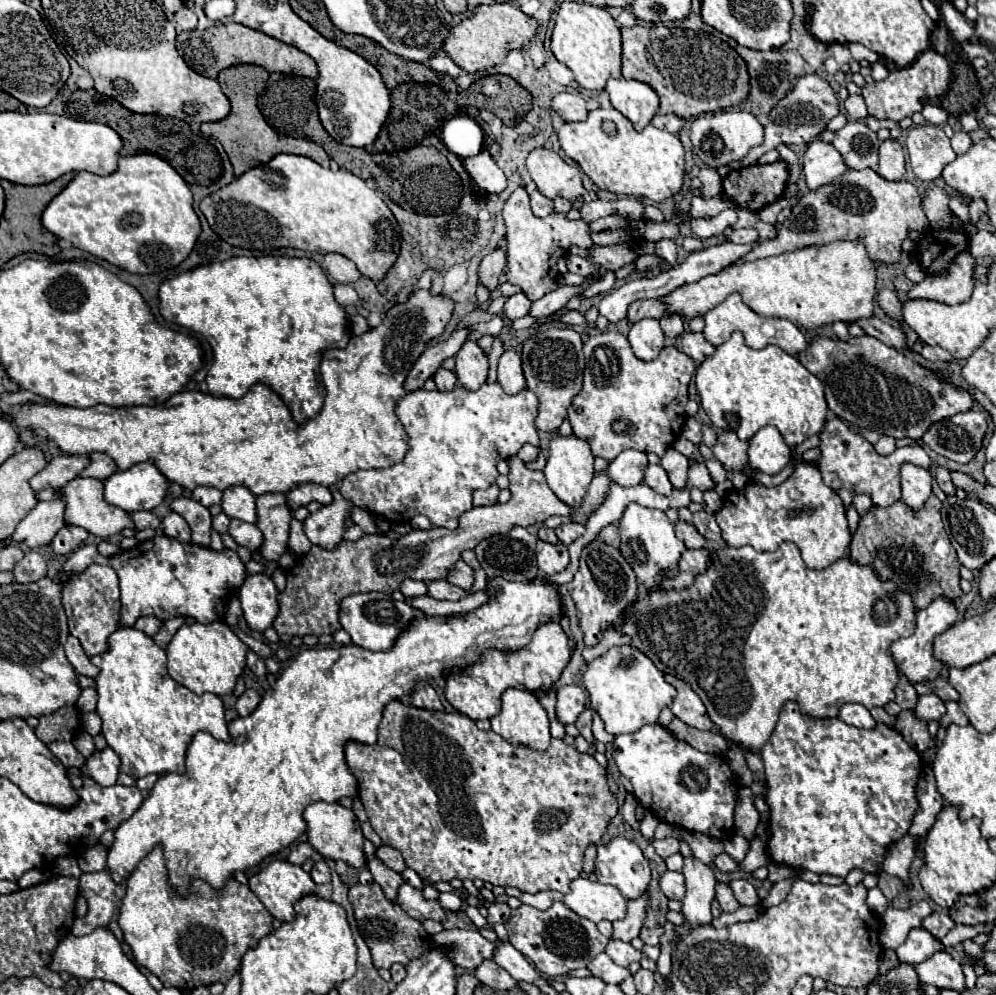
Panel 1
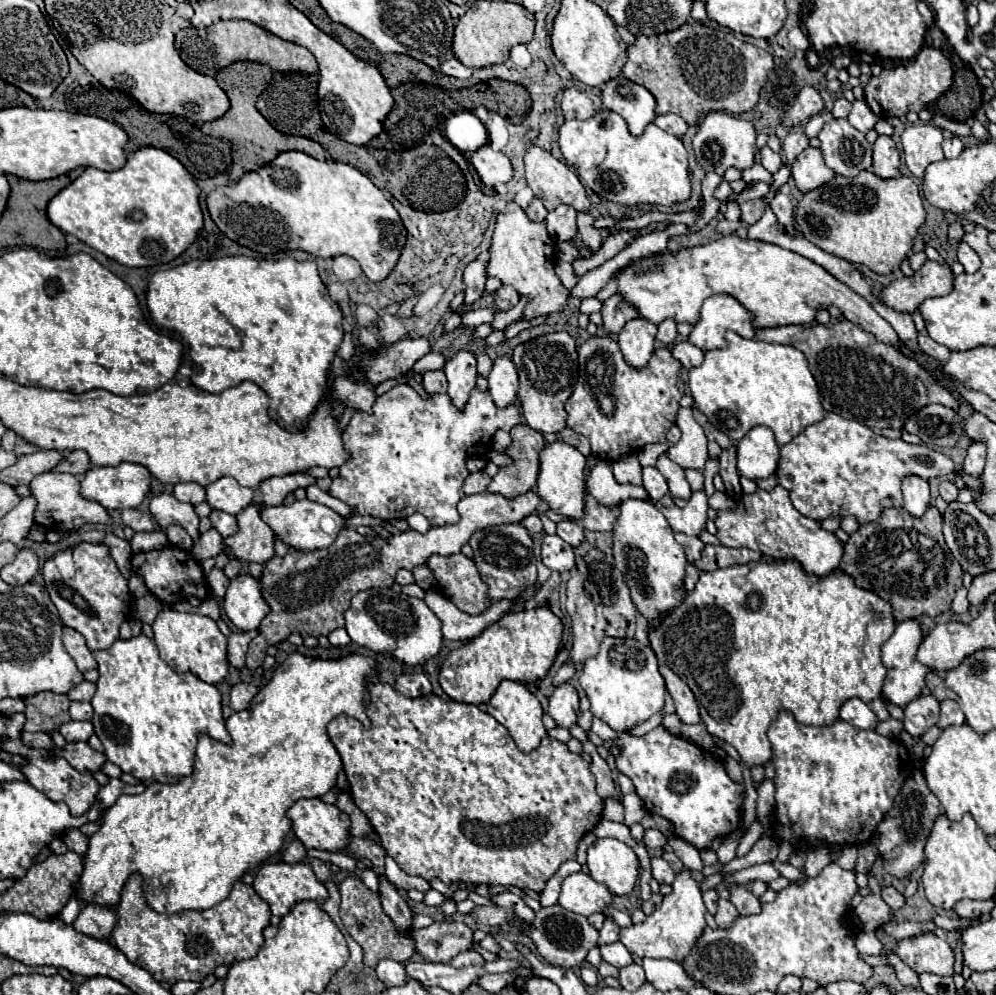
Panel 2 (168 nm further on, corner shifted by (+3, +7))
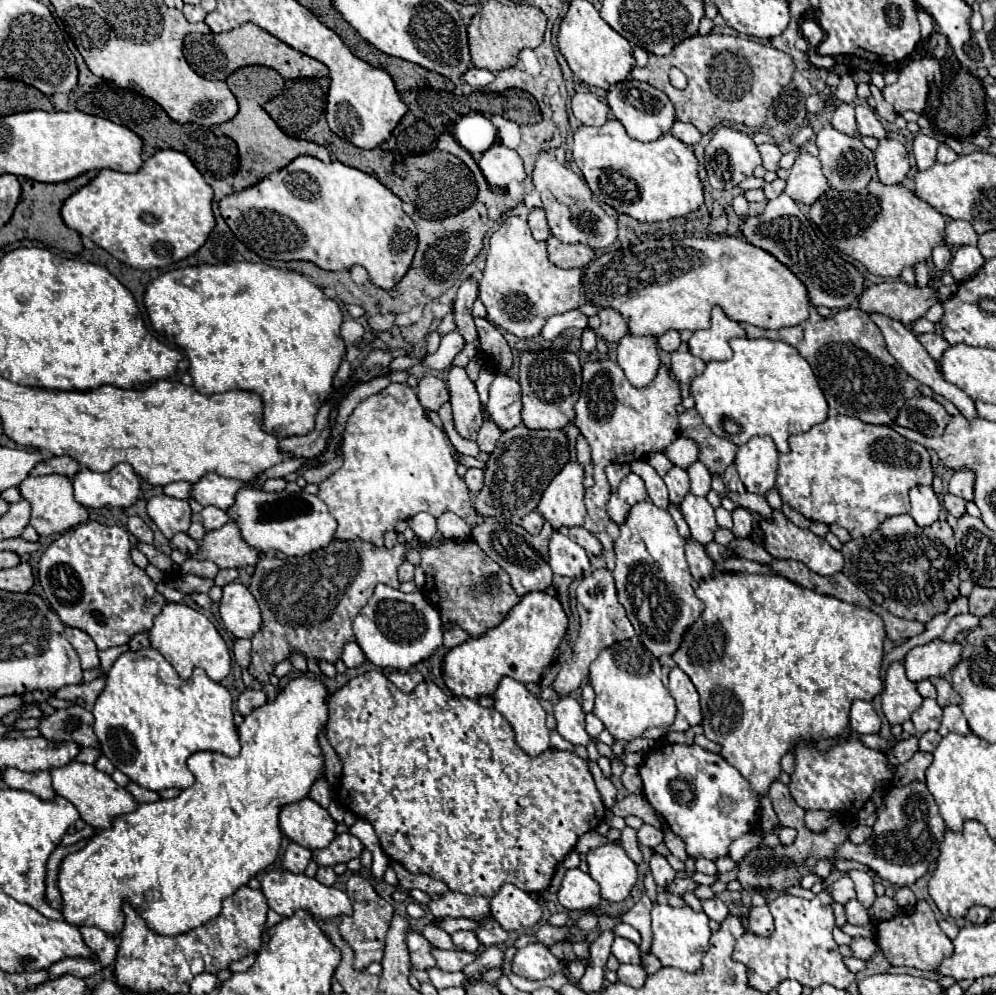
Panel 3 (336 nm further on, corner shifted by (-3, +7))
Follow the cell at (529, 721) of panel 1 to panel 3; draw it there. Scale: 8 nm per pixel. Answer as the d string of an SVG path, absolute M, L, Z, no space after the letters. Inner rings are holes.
M505 677L495 695L493 695L493 701L495 701L495 709L509 721L509 725L513 727L515 731L515 741L517 745L527 753L527 755L541 755L545 749L549 749L549 729L545 725L545 711L539 703L539 699L527 691L527 687L511 677Z

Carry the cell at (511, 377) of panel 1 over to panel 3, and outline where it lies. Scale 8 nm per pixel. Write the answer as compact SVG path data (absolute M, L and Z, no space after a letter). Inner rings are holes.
M497 373L491 389L487 411L501 431L521 425L521 385L507 373Z

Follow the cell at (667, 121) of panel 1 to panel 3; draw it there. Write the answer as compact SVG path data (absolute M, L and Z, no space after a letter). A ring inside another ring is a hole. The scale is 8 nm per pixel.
M675 121L671 127L671 135L681 139L687 145L695 145L701 139L701 133L691 125L691 123L683 123L683 121Z

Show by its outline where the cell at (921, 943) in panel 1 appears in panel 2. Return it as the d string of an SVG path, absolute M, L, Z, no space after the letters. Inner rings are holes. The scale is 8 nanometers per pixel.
M859 931L855 937L855 947L859 953L867 953L867 955L883 955L885 953L875 931Z

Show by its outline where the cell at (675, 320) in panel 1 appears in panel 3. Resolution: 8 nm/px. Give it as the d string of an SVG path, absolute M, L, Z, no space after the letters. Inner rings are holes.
M665 331L663 335L657 337L657 343L663 351L677 351L679 345L681 345L681 339L679 339L679 333L677 331Z

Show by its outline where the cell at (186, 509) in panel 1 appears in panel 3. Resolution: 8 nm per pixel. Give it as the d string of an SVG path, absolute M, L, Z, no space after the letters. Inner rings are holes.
M167 495L151 497L147 503L147 515L155 521L155 525L163 531L167 539L171 539L179 531L187 531L193 517L187 501L173 499Z

